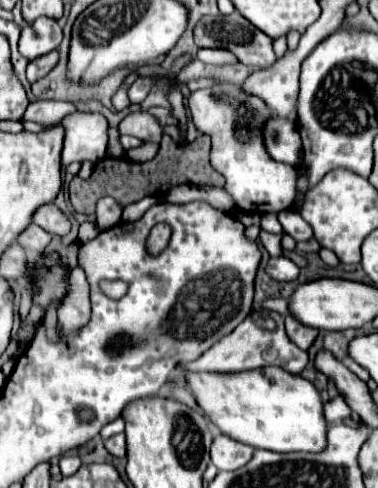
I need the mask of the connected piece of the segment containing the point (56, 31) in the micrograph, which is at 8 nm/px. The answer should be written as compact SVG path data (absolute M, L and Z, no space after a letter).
M47 16L37 18L29 28L21 30L19 52L25 58L33 60L33 58L53 52L59 46L61 38L63 38L63 32L53 18L47 18Z

